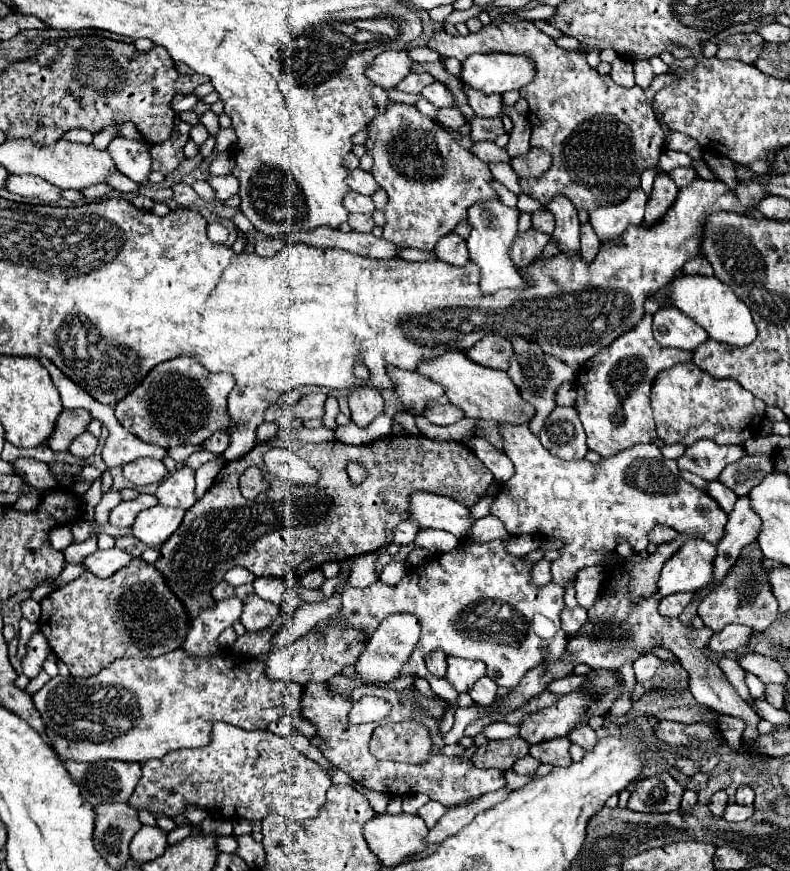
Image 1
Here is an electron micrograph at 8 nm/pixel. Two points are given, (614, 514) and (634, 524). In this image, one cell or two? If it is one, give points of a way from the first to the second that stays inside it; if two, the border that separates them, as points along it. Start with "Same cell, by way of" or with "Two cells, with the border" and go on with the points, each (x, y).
Same cell, by way of (625, 514)

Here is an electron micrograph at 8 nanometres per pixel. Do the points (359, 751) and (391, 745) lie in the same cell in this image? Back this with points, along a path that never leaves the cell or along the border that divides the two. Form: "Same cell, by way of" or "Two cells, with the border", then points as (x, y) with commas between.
Two cells, with the border (379, 724), (373, 731), (369, 745), (370, 752), (376, 759), (415, 765), (428, 761)

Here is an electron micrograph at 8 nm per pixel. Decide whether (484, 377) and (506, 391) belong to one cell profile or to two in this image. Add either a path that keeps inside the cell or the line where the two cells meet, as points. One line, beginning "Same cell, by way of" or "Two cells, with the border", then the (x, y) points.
Same cell, by way of (495, 388)

